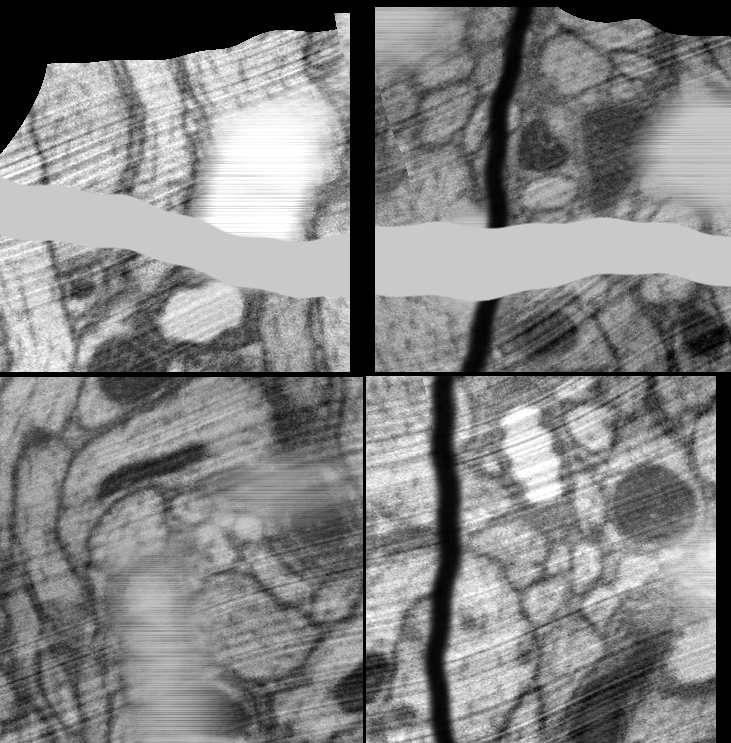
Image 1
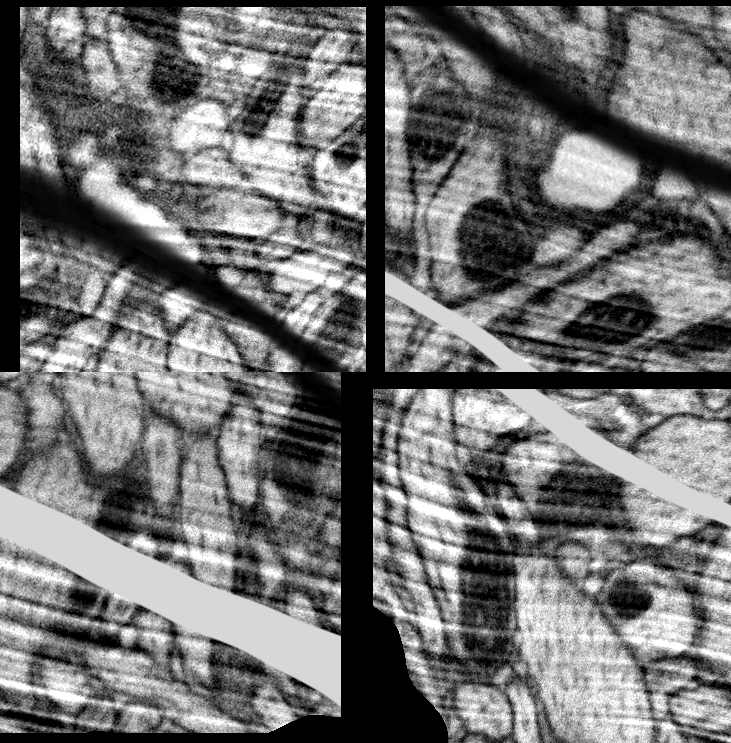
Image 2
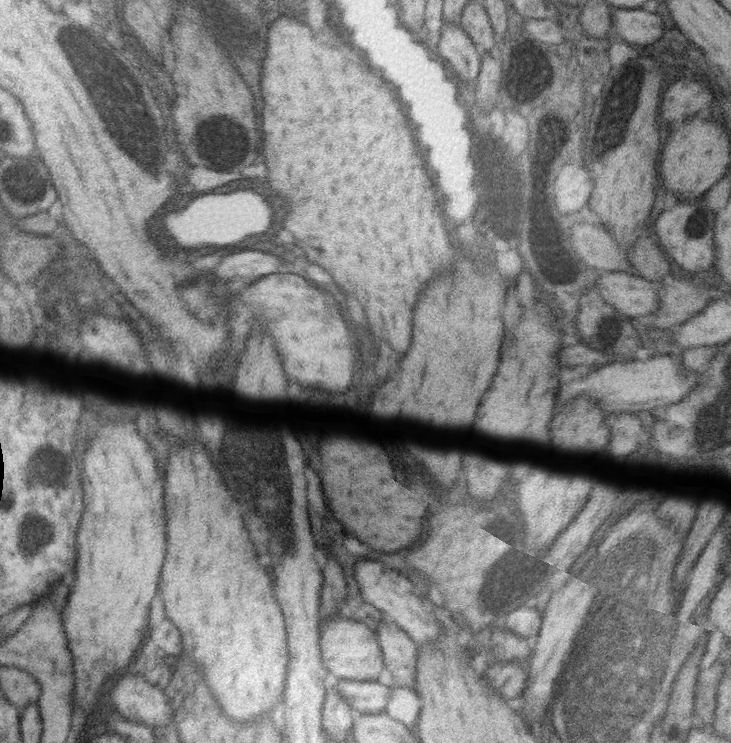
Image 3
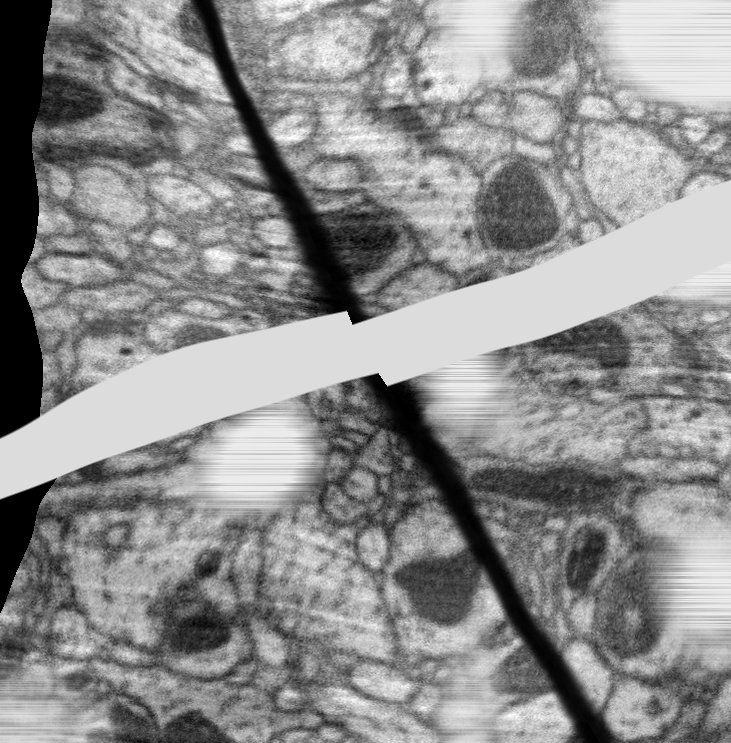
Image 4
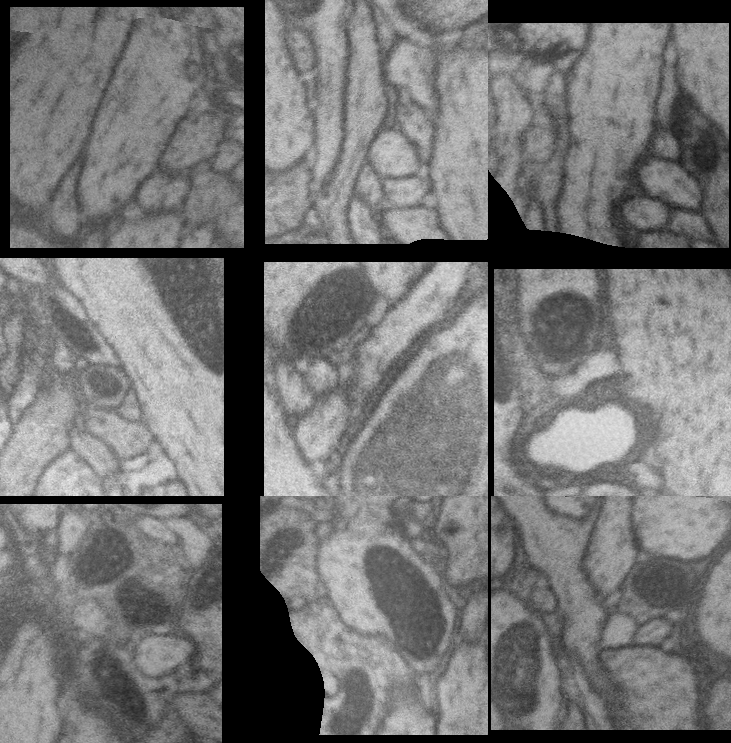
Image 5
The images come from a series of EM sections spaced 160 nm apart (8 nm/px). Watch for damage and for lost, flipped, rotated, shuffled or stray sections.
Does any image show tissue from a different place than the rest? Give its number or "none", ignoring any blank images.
4

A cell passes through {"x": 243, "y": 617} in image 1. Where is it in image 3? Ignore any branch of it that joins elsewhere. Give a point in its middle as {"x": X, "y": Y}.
{"x": 367, "y": 489}

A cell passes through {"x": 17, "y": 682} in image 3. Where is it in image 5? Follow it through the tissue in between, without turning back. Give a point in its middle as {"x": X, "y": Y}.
{"x": 537, "y": 141}

